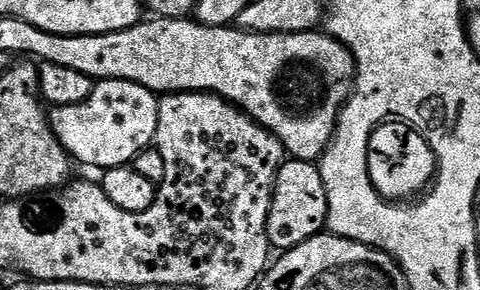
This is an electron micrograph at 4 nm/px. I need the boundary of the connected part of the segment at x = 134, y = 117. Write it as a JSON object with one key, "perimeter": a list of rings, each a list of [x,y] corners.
{"perimeter":[[[103,79],[95,82],[88,101],[80,101],[80,105],[55,107],[49,112],[48,118],[50,127],[75,164],[83,163],[86,167],[98,167],[97,169],[124,167],[133,164],[141,151],[151,150],[152,144],[159,138],[158,100],[159,96],[155,92],[139,83]]]}

